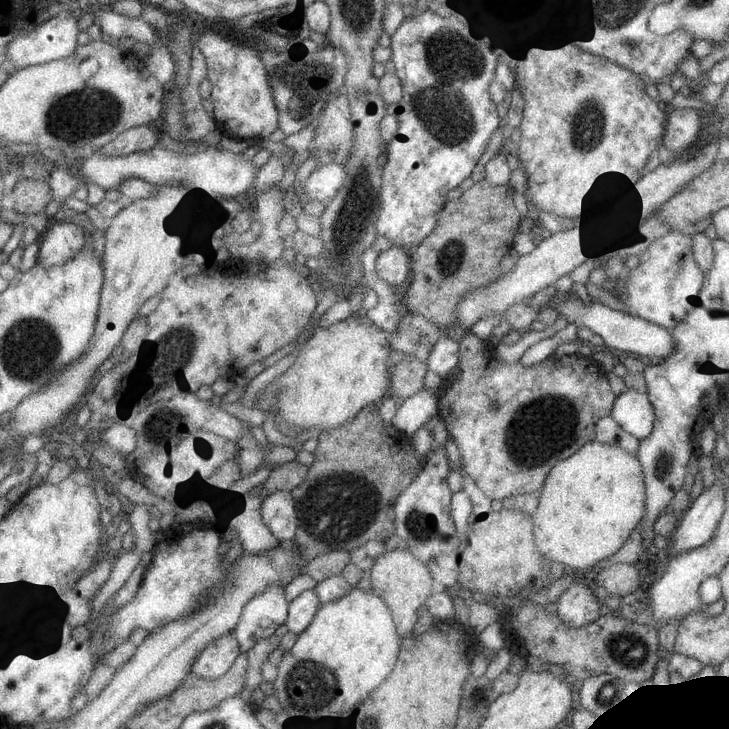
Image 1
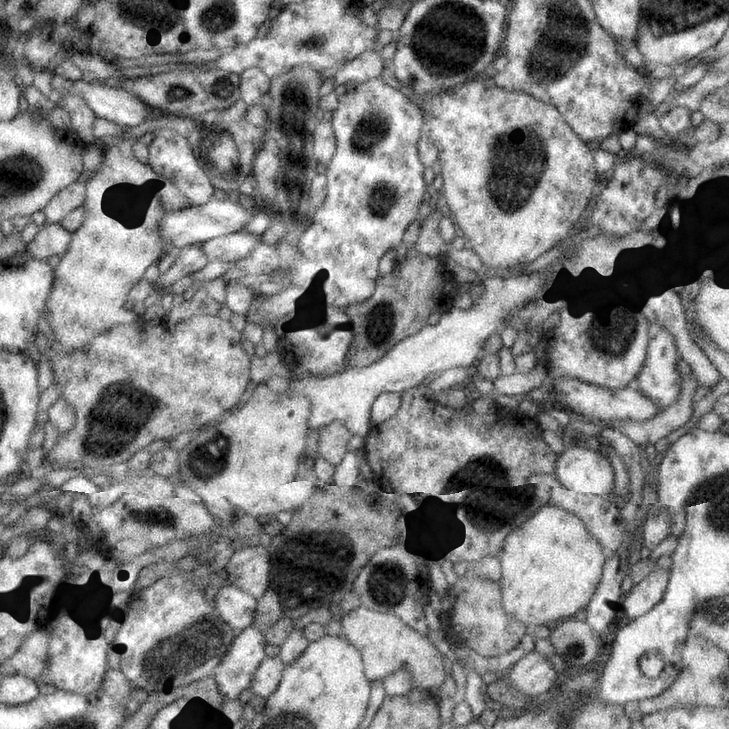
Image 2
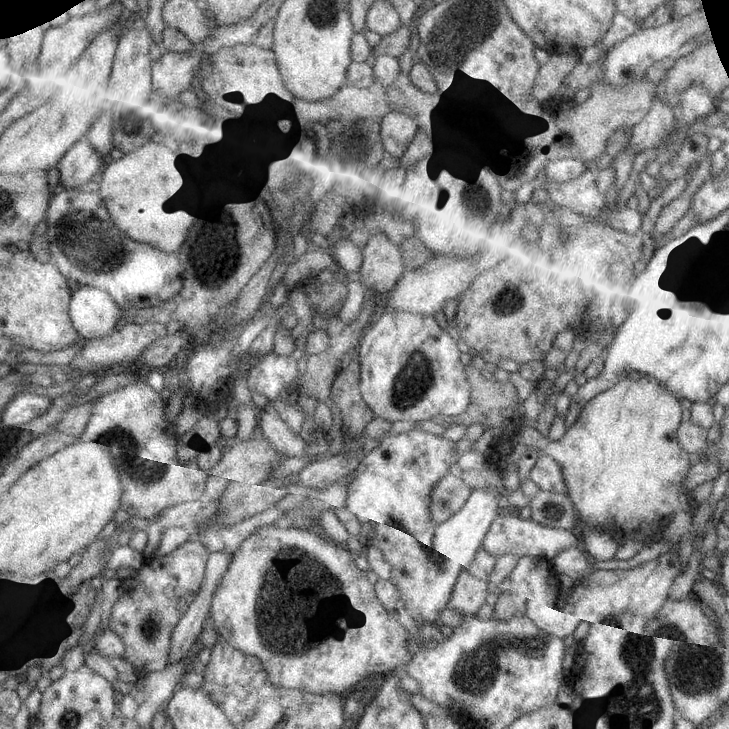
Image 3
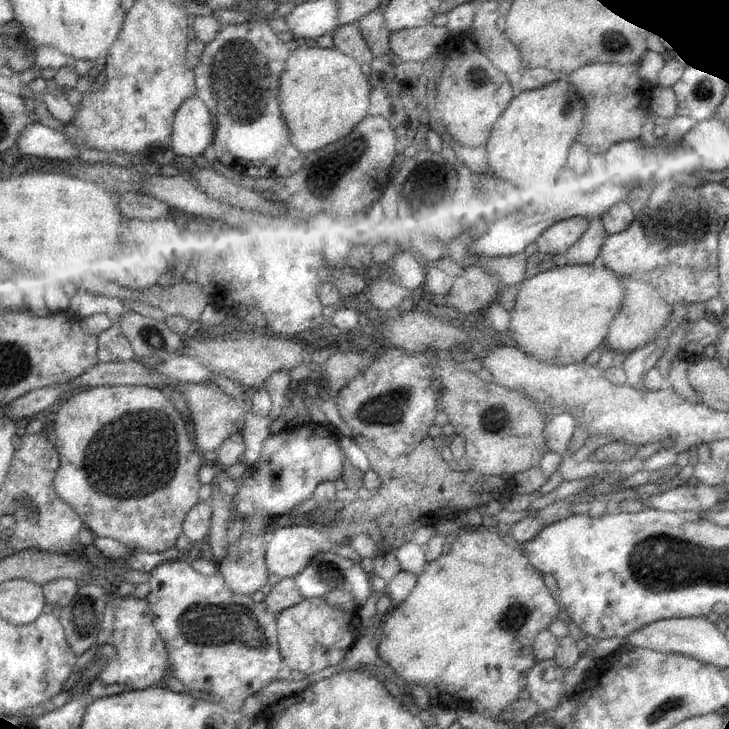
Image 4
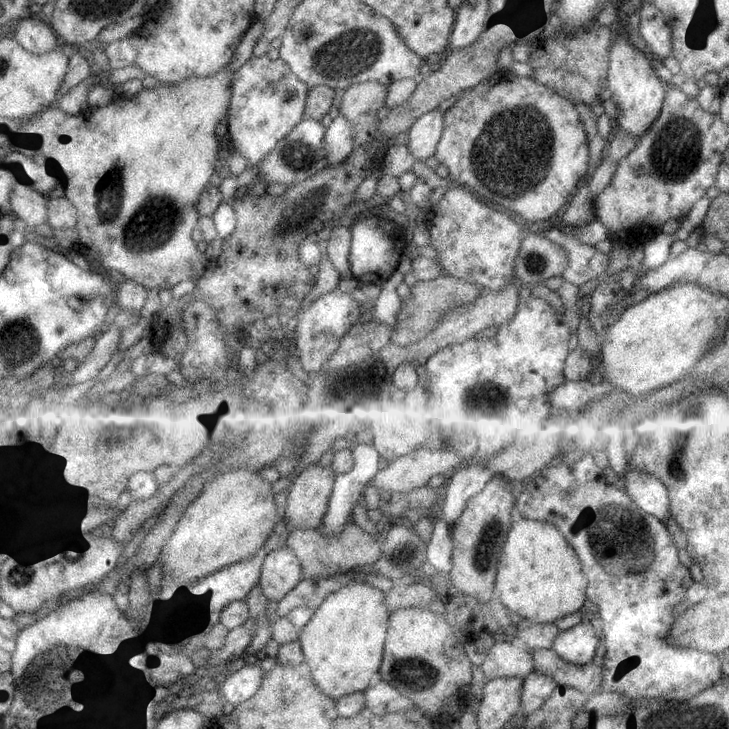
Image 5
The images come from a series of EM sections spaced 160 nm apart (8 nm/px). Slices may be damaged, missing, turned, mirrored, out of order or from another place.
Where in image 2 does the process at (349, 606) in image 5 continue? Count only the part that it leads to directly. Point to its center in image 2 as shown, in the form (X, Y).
(322, 697)

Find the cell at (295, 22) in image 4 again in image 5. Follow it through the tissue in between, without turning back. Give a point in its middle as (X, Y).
(577, 645)

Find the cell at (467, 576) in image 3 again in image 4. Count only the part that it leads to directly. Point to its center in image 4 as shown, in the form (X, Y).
(242, 564)

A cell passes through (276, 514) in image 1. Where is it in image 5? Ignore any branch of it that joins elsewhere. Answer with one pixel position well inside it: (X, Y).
(279, 573)

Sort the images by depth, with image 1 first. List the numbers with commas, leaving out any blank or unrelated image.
1, 2, 3, 4, 5

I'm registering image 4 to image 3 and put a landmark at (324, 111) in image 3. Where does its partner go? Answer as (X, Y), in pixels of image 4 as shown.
(506, 180)

